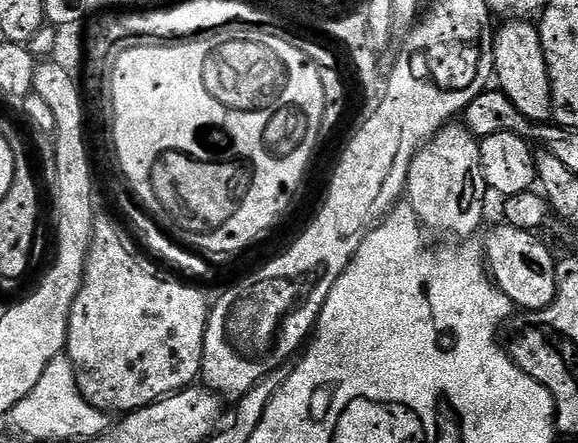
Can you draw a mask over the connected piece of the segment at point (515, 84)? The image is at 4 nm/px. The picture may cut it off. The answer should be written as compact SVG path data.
M512 17L507 20L504 28L497 30L494 35L495 82L499 90L518 109L522 117L526 117L533 125L544 125L552 119L552 90L546 57L542 49L540 28L535 22L524 17Z

